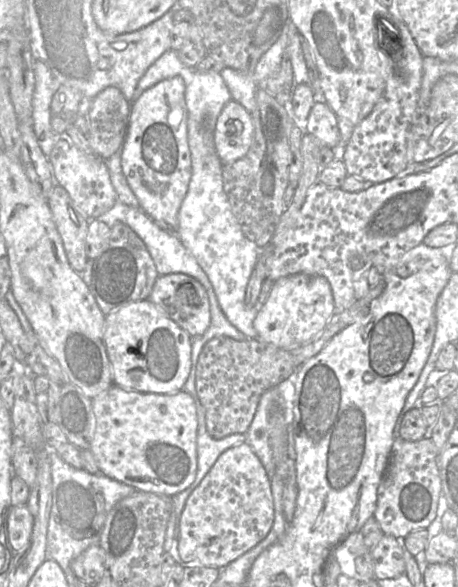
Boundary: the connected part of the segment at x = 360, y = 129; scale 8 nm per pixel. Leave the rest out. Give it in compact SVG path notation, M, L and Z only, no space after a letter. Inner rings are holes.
M389 16L386 20L378 20L378 23L380 23L380 49L387 55L385 90L372 112L358 125L354 126L350 140L339 154L339 158L344 162L348 174L360 177L373 184L402 176L404 170L411 163L414 163L411 162L413 151L410 130L415 124L415 119L423 111L419 109L419 91L422 83L424 56L412 38L408 27L399 16Z

